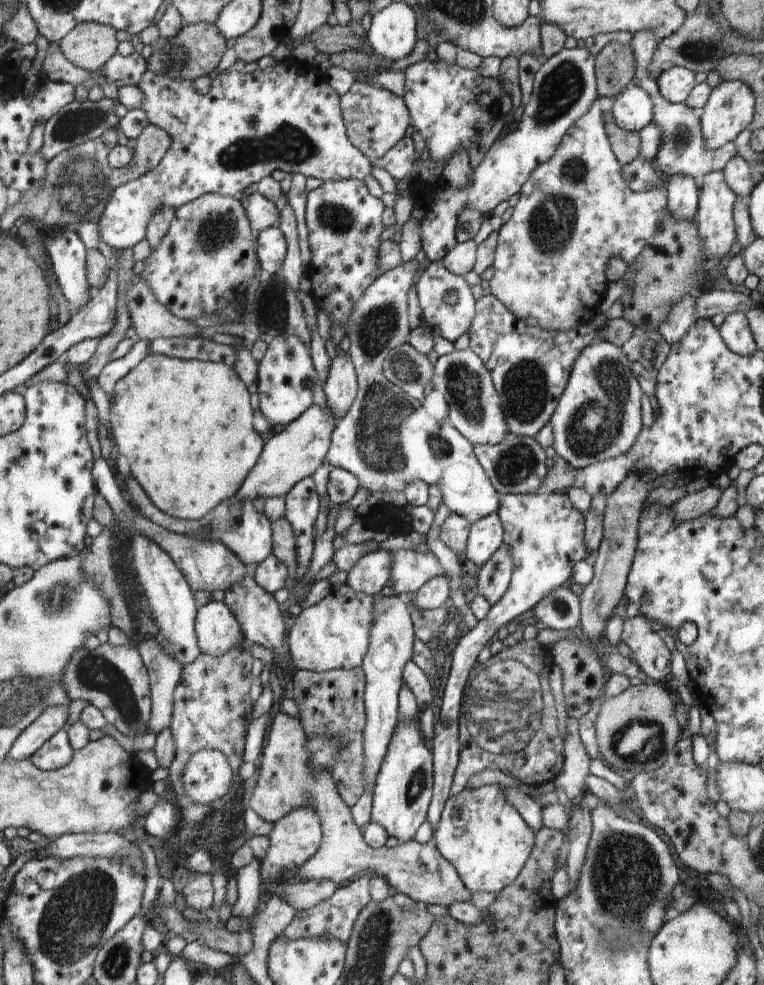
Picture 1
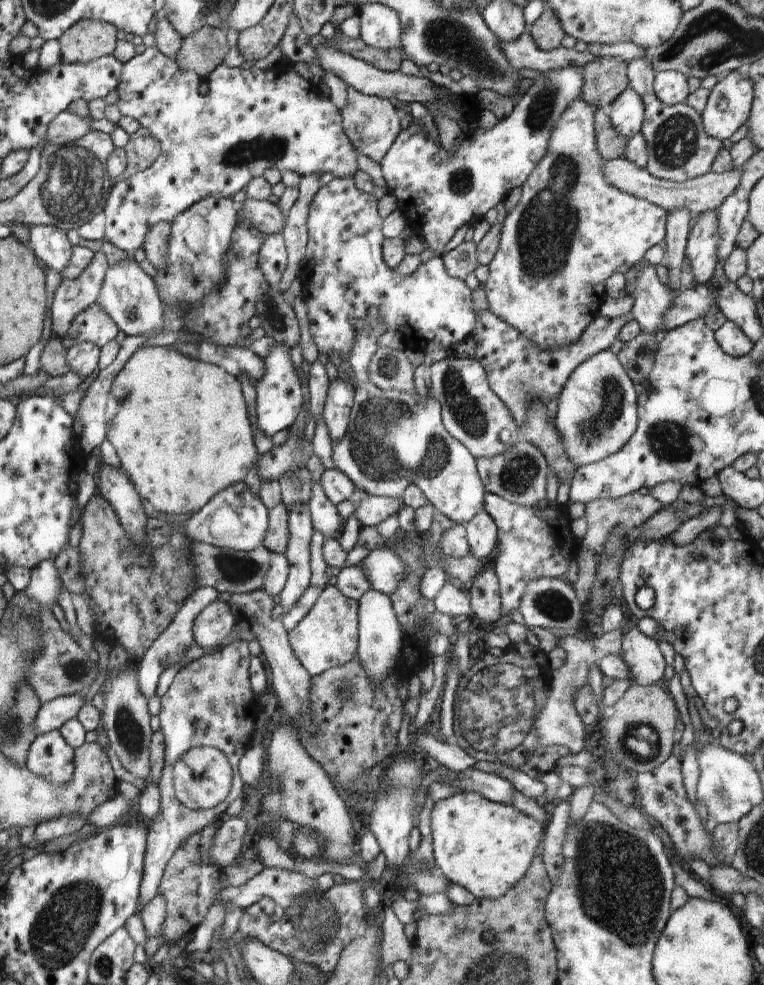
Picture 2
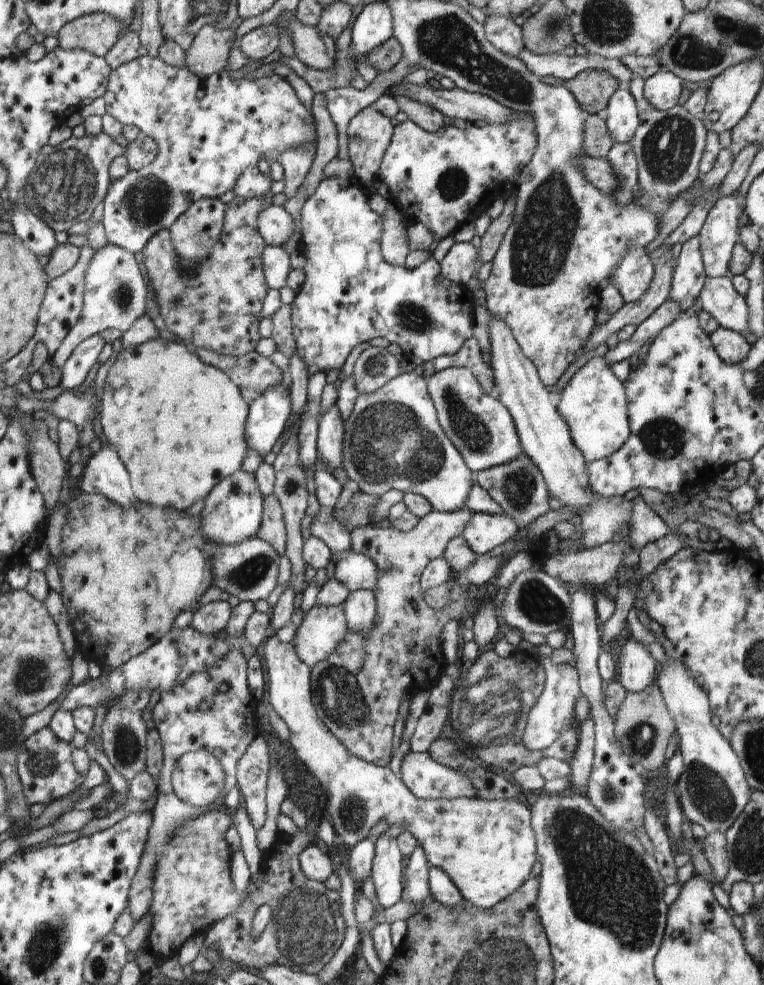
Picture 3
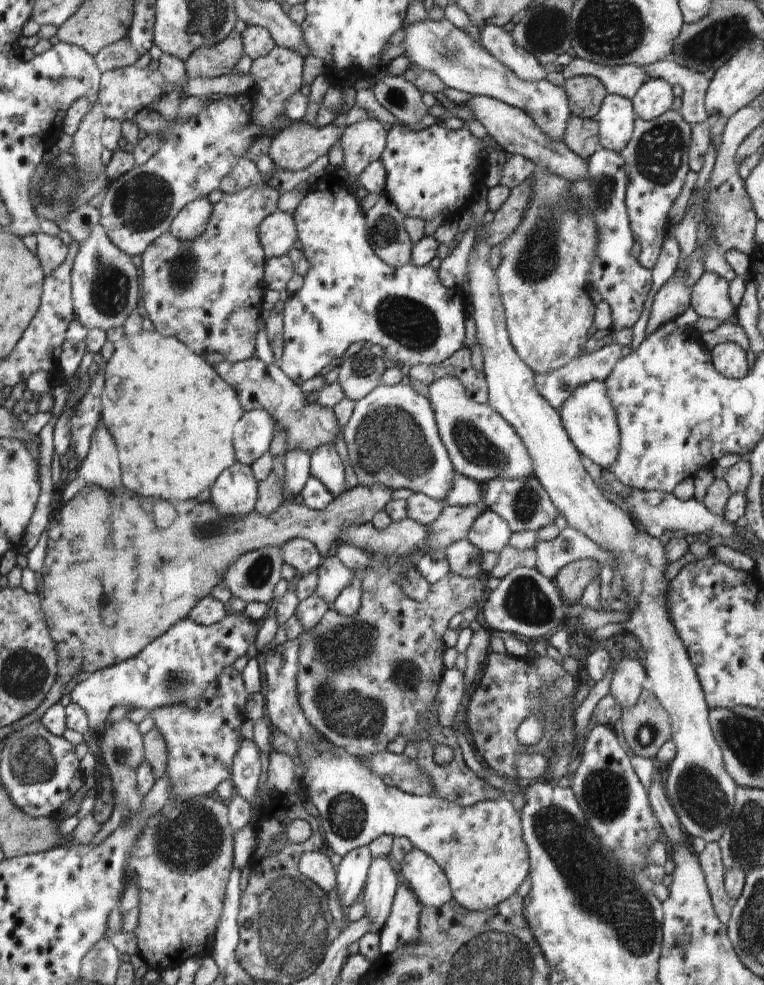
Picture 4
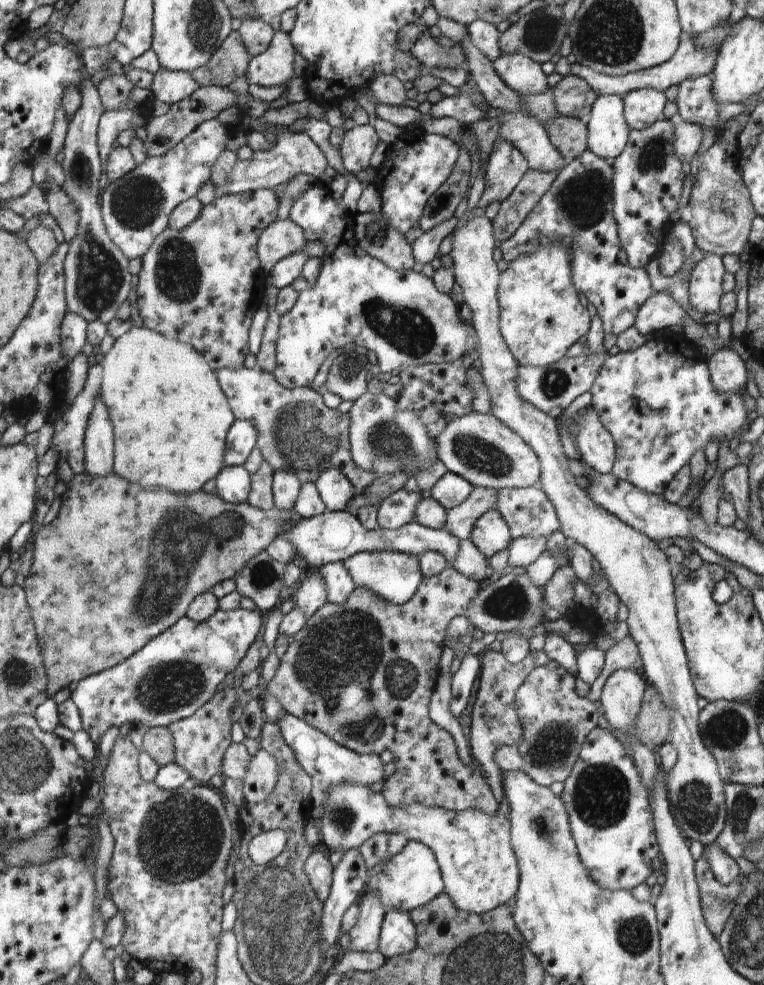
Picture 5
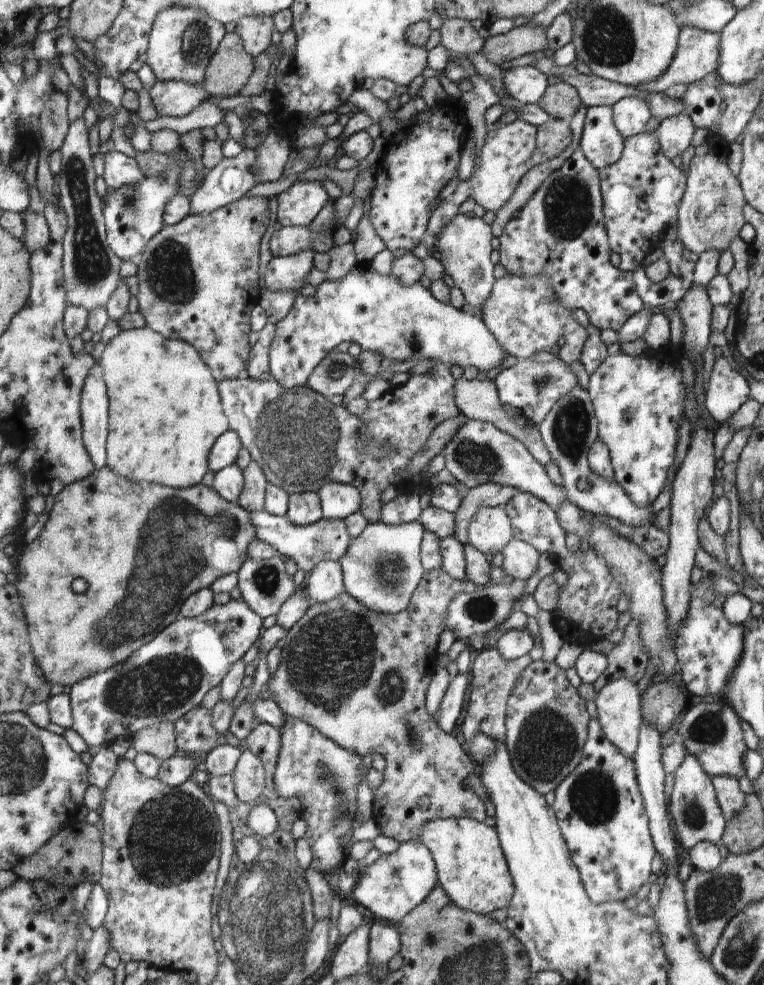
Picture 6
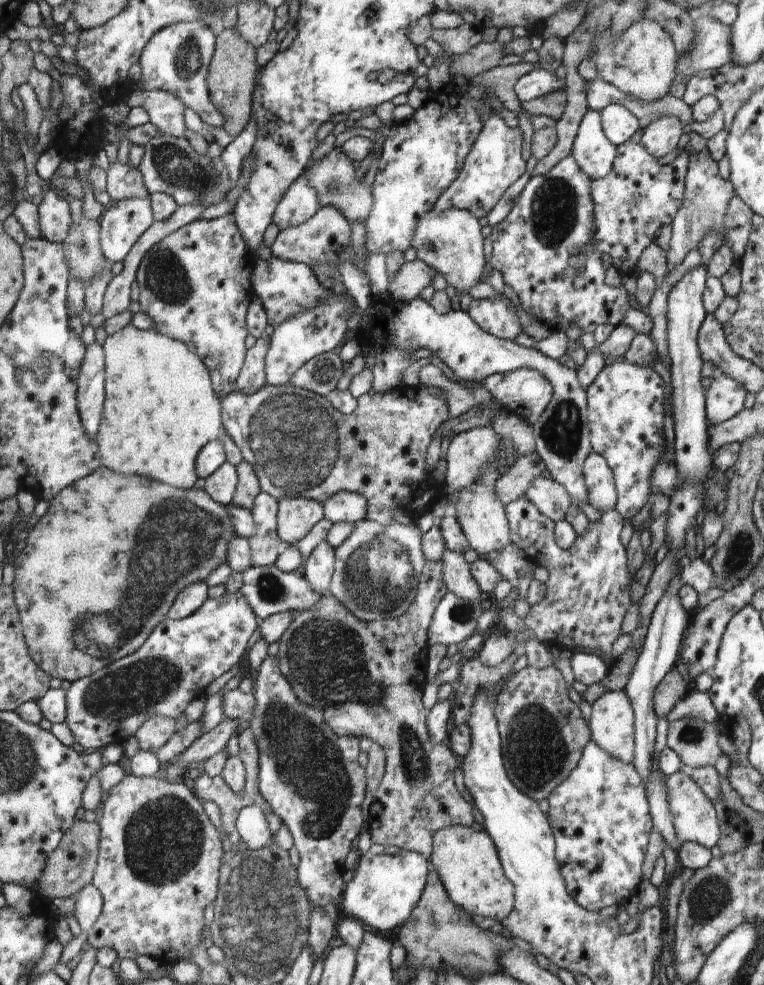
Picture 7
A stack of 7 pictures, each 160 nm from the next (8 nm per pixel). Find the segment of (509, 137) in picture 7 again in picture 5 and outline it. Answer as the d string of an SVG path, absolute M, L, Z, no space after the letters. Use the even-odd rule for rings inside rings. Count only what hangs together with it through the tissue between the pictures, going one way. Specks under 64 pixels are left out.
M497 139L485 172L485 189L480 211L491 202L502 202L529 169L526 157L507 140ZM452 216L444 222L434 225L430 230L420 233L420 236L416 238L411 246L417 268L440 256L438 247L448 234L453 233L457 220L456 216Z

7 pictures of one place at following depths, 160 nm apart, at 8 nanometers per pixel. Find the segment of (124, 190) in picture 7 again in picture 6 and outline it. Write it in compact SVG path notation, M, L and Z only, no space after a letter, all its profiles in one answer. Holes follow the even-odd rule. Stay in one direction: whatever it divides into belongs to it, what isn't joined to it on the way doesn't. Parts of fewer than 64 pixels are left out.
M114 149L106 152L103 157L105 162L103 178L109 191L126 185L135 185L145 178L134 158Z

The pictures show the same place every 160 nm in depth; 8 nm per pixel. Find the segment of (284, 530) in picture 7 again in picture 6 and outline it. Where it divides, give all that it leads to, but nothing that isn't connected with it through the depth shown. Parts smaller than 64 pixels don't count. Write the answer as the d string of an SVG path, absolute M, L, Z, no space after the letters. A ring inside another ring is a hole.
M315 492L290 494L285 515L298 526L317 523L323 518L322 500L319 494Z

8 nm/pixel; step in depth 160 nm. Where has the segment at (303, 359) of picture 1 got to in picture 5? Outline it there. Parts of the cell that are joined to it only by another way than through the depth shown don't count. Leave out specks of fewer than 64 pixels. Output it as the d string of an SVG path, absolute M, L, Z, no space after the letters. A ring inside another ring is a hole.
M236 419L226 436L225 466L243 466L256 448L257 440L258 430L254 422Z

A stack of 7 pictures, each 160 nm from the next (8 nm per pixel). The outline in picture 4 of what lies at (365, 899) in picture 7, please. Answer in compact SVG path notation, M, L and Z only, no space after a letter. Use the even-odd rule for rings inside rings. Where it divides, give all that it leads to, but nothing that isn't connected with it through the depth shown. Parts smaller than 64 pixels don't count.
M413 848L404 856L398 876L400 883L407 883L414 890L422 908L438 908L453 898L442 868L420 849Z

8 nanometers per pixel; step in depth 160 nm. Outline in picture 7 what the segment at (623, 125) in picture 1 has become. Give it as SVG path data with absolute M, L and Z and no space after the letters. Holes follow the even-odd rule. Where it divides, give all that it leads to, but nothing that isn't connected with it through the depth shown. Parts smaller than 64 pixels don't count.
M588 109L573 144L571 155L593 181L604 178L613 170L618 147L608 140L598 111Z

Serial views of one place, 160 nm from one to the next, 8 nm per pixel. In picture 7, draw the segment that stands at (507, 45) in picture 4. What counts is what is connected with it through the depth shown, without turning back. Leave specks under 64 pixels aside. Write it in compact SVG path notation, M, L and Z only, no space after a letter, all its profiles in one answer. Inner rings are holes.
M542 68L532 69L530 73L520 77L515 84L515 91L521 103L564 88L564 81L559 81L555 74Z

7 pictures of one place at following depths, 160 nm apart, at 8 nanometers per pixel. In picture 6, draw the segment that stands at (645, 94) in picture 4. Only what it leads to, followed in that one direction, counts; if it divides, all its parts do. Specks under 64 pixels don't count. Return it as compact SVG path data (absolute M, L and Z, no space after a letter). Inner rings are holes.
M624 97L611 107L616 128L624 140L647 131L646 122L651 112L645 100L640 97Z

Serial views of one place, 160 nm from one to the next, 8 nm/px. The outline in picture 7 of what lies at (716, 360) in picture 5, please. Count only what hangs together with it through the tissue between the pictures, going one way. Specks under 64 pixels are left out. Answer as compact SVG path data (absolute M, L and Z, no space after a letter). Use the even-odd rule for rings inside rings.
M717 371L707 384L705 409L709 424L726 423L744 409L748 392L738 381Z

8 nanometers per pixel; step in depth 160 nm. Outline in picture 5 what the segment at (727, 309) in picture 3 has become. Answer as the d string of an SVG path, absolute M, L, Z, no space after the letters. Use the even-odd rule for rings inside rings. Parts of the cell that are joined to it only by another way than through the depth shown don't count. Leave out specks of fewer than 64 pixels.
M714 253L704 254L693 266L687 285L689 301L695 312L704 316L713 312L719 313L725 273L722 257Z

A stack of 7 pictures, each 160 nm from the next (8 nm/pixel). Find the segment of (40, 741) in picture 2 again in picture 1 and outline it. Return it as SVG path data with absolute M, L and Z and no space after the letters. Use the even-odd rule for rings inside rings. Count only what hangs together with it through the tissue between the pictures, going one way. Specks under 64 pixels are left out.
M64 726L50 740L47 740L29 759L32 764L36 765L36 768L44 771L55 771L66 767L73 759L67 726Z

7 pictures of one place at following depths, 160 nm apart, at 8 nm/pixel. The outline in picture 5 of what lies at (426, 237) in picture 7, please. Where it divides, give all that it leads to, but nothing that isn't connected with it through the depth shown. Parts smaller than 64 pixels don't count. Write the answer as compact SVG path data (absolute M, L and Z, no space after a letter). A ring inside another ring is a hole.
M479 212L472 219L469 219L462 228L453 232L452 250L449 253L453 260L454 267L451 269L455 281L462 288L463 299L472 310L473 327L477 334L477 348L475 358L480 358L480 369L484 384L487 386L491 398L491 414L499 417L508 428L519 433L521 437L538 454L539 463L542 465L542 490L547 493L552 504L555 505L555 511L560 519L560 532L564 534L568 541L581 544L588 549L588 552L598 560L603 574L615 593L623 601L624 606L628 608L628 618L626 620L629 634L637 644L638 652L641 656L643 665L640 670L646 677L649 686L657 688L666 705L672 708L672 730L671 739L669 740L677 750L677 761L674 763L672 770L668 773L666 783L668 783L668 796L671 801L671 812L674 814L679 828L688 842L698 840L703 846L716 842L719 835L722 834L726 826L727 805L724 792L725 782L720 776L719 767L715 756L708 750L704 744L702 734L699 728L699 716L702 710L702 702L694 683L688 666L687 656L683 645L682 632L680 632L678 621L678 609L675 604L675 585L674 579L670 572L669 560L667 554L662 551L656 542L650 540L643 532L636 530L622 522L615 514L608 512L604 507L597 505L590 494L587 496L586 490L579 488L576 484L575 477L569 471L568 457L565 455L560 434L557 428L555 418L541 411L531 402L524 401L518 394L518 361L507 347L500 328L500 314L498 310L499 298L496 298L496 288L498 286L498 268L496 262L492 260L492 252L496 248L494 240L495 232L492 232L492 224L485 214Z

